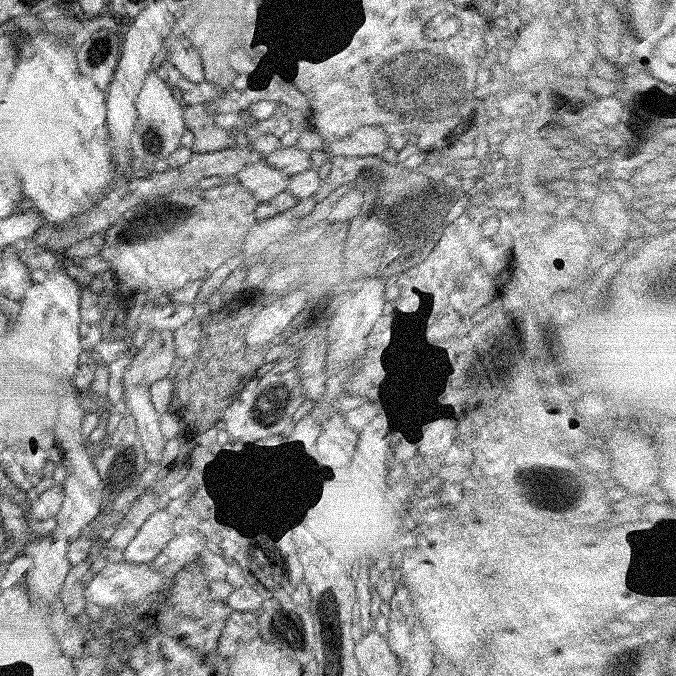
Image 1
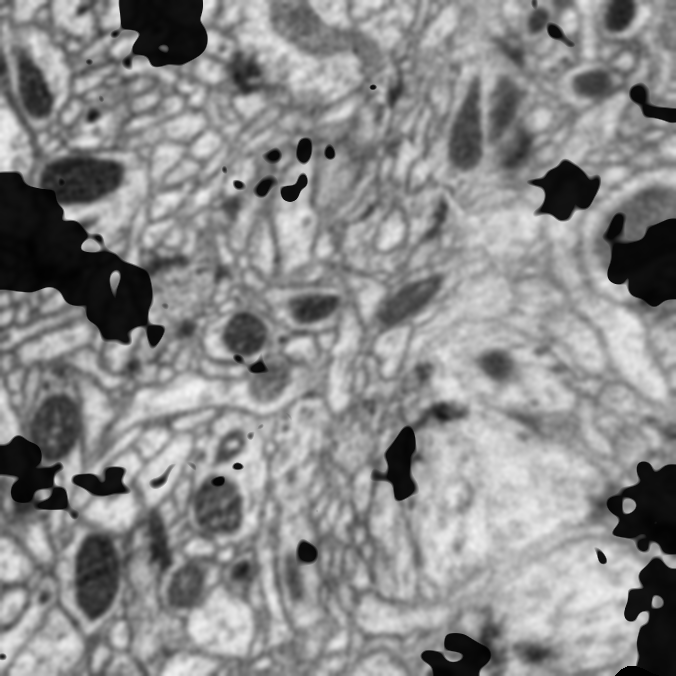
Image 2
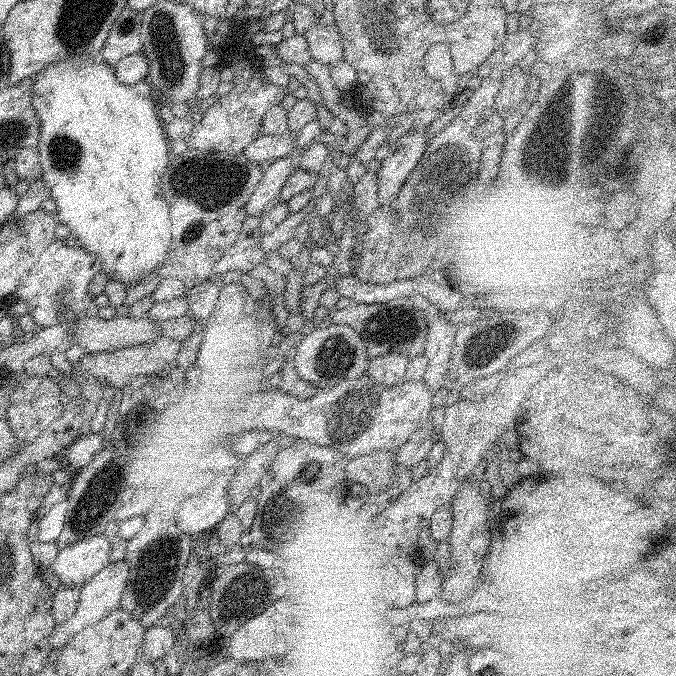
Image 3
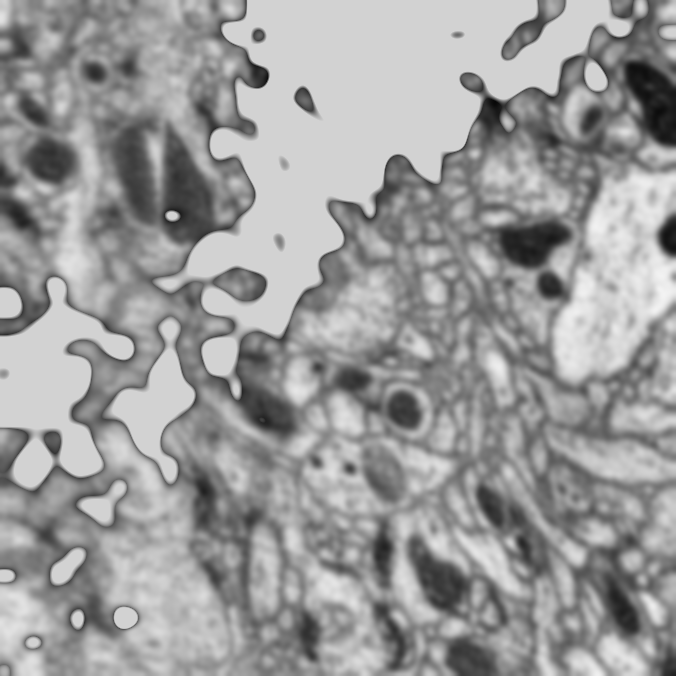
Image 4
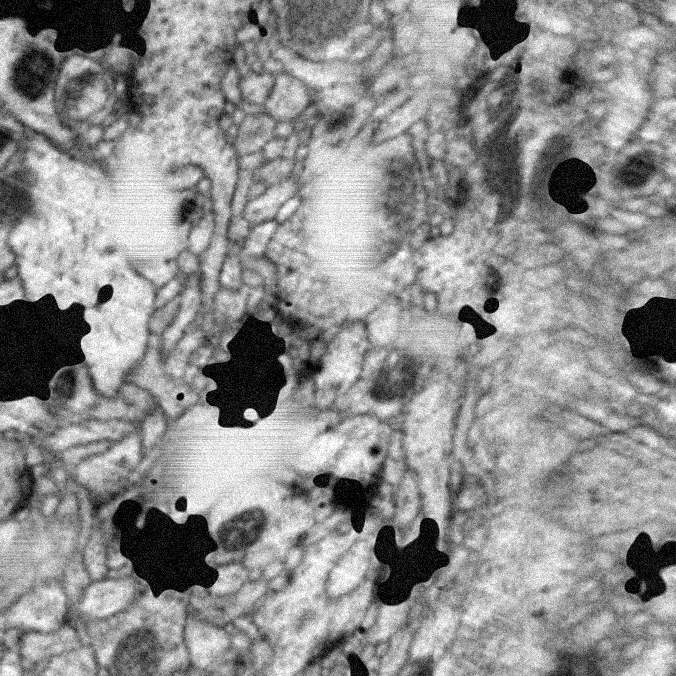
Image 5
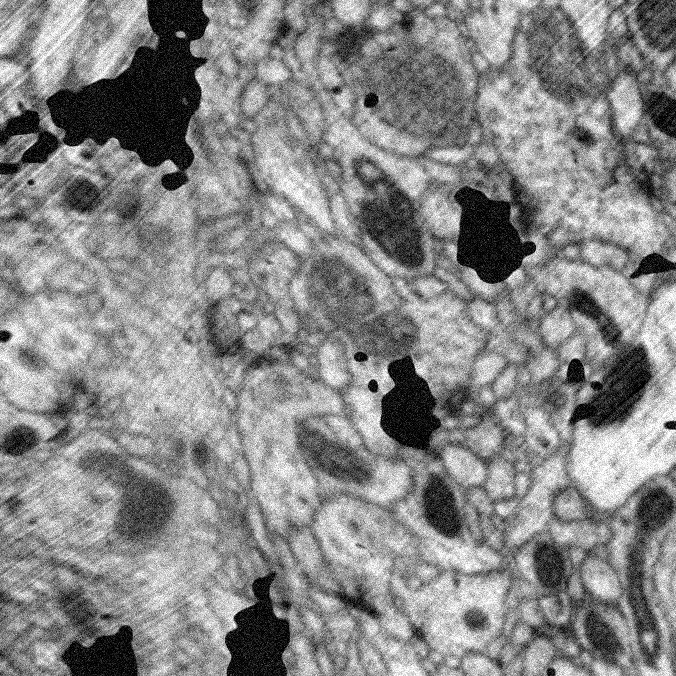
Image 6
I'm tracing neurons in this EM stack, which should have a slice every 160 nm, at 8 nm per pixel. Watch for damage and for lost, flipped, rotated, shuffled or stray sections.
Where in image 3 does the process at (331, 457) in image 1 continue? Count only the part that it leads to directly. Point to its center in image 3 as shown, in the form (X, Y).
(387, 370)

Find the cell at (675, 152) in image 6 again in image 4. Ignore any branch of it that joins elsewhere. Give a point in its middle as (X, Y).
(612, 92)

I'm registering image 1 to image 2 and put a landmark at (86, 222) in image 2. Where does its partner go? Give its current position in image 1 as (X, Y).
(173, 257)

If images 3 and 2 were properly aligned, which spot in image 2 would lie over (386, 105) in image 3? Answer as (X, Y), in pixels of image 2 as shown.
(285, 78)

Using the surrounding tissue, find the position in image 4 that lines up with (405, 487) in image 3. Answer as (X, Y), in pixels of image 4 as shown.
(324, 557)

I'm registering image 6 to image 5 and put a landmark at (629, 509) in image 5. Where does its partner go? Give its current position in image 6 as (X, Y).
(82, 516)

